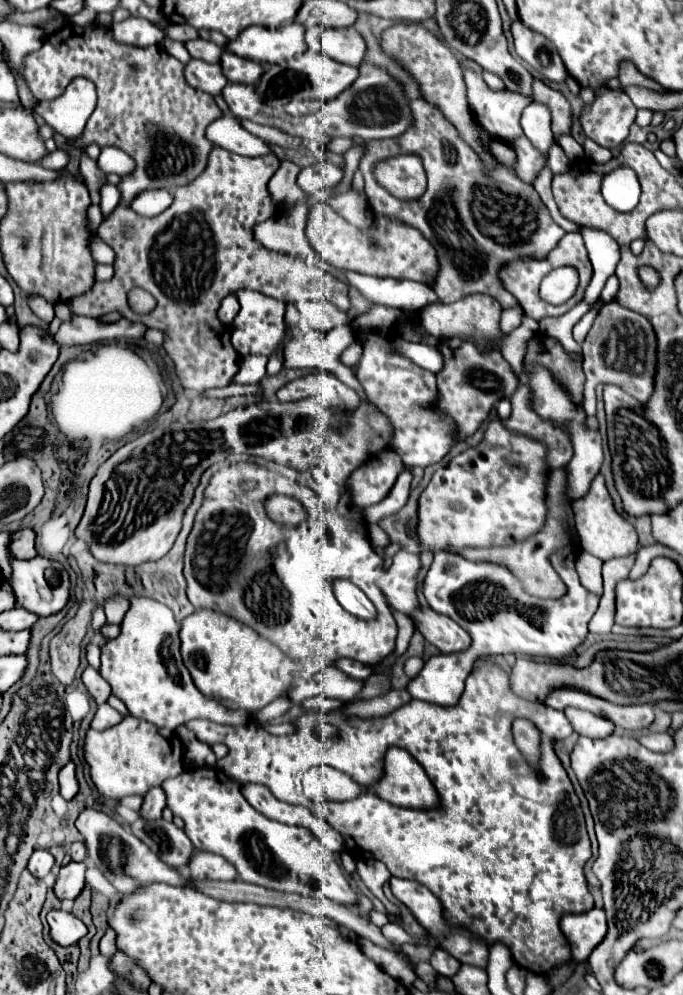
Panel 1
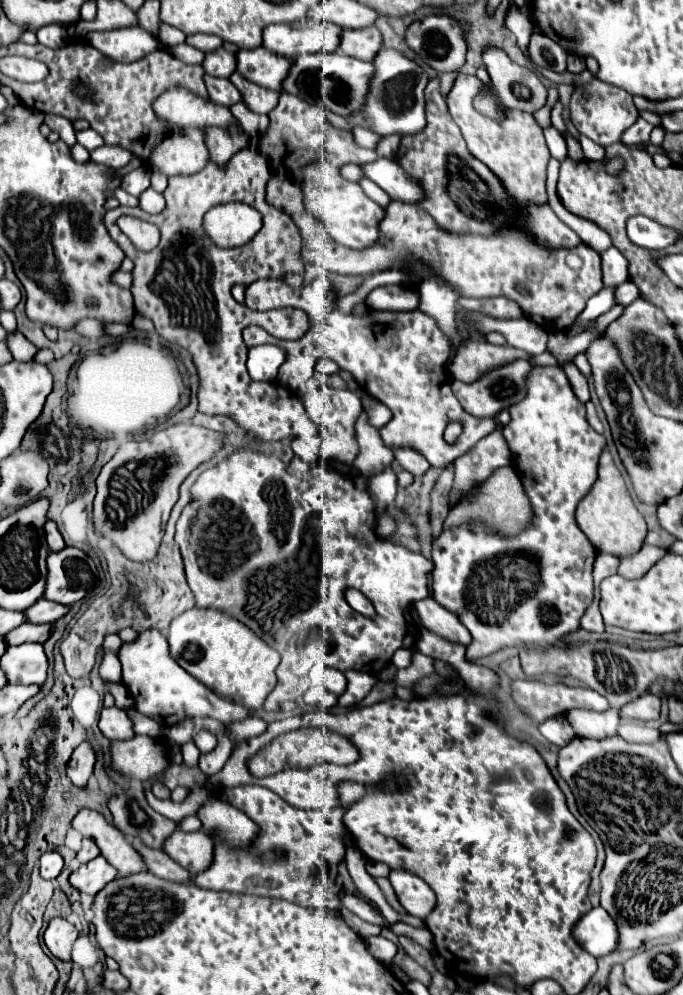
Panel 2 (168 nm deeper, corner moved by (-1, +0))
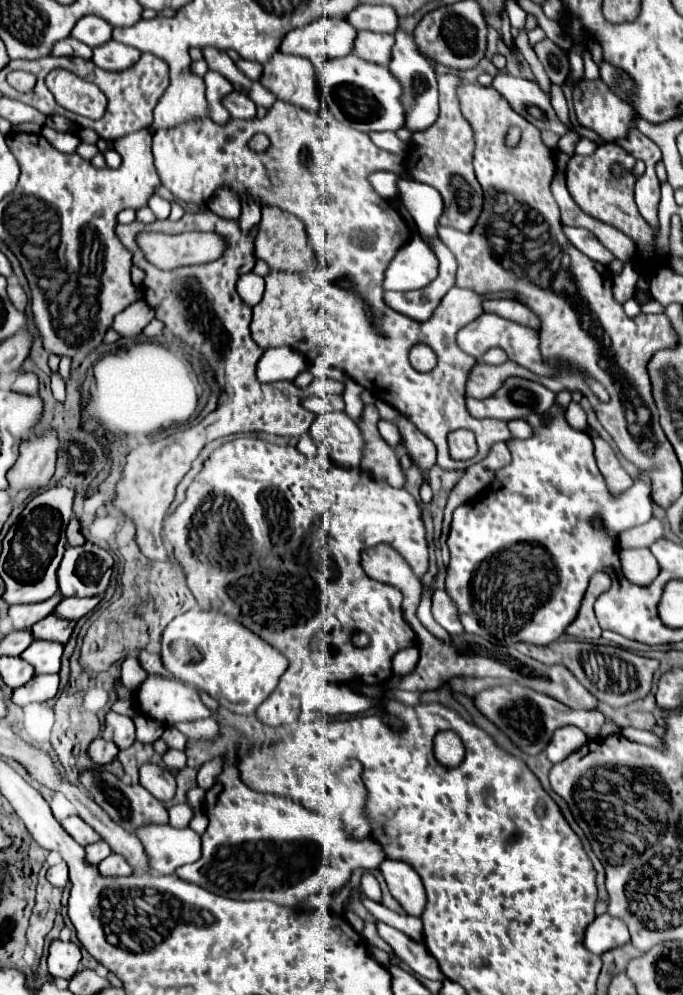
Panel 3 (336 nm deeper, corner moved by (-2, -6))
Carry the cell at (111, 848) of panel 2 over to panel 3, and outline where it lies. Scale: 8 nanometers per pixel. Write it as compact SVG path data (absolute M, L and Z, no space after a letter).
M69 816L67 820L63 820L63 828L75 838L75 842L79 842L81 846L93 844L93 842L101 842L103 838L79 816Z

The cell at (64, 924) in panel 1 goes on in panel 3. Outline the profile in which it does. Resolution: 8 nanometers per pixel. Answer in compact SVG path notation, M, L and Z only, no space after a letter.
M55 938L49 948L49 972L55 978L71 978L77 972L81 960L81 950L73 942L63 942Z

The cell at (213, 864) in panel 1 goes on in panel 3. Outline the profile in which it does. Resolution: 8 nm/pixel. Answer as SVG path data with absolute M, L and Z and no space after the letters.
M145 826L143 830L137 832L137 836L141 838L147 854L151 854L151 870L157 874L175 874L175 870L179 866L185 864L193 864L201 858L201 836L195 834L191 828L171 828L167 826Z

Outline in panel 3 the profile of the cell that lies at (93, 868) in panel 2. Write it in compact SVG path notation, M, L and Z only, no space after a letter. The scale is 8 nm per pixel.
M119 854L107 856L97 868L99 868L101 876L131 876L131 874L133 874L131 866L129 866L129 864L125 862L125 858L119 856Z

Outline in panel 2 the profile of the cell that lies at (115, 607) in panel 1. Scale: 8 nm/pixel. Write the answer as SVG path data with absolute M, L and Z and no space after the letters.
M106 650L106 654L104 654L104 660L102 660L102 666L100 666L100 676L102 676L102 680L106 682L106 684L112 684L112 682L122 682L122 668L120 668L120 660L114 656L114 654L110 654L108 650Z

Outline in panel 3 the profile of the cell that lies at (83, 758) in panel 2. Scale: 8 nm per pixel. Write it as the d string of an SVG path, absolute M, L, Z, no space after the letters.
M95 738L95 740L89 744L89 750L87 750L89 758L91 758L95 764L99 764L99 766L105 766L105 764L109 764L111 760L115 760L117 752L119 752L119 748L117 748L113 742L107 742L107 740L103 740L103 738Z

